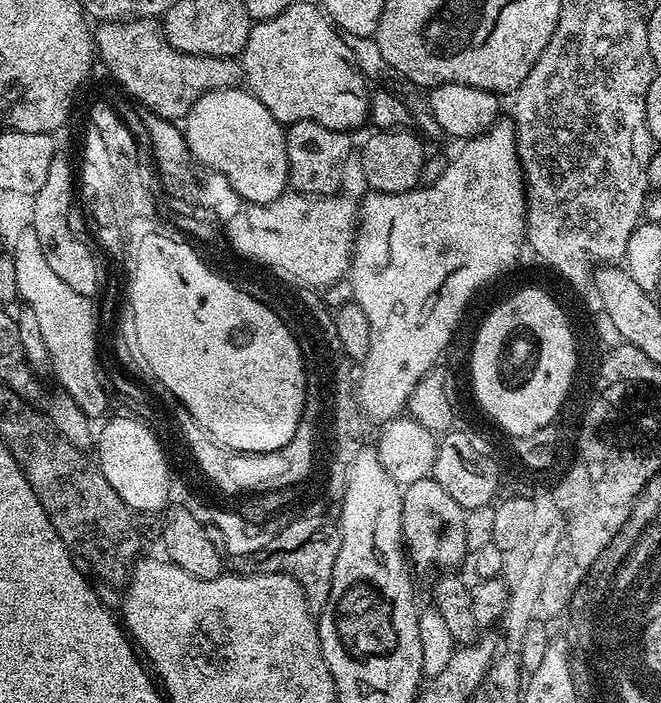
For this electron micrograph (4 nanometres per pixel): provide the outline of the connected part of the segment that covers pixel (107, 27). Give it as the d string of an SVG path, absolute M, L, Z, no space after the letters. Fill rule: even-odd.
M159 19L147 20L105 20L94 28L94 52L108 72L133 96L141 108L149 108L154 114L173 122L183 121L188 111L198 102L198 98L207 92L237 87L244 78L244 65L235 56L199 56L174 50L164 33L163 23Z

